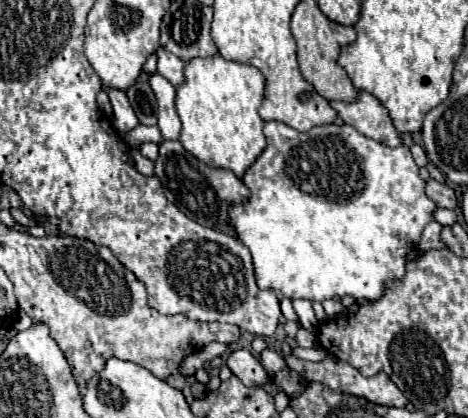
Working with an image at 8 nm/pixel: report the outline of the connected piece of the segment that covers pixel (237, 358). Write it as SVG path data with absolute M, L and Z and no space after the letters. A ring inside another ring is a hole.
M244 349L232 351L226 359L226 365L242 383L246 383L246 387L260 387L270 379L262 369L258 357L254 357L250 351Z

